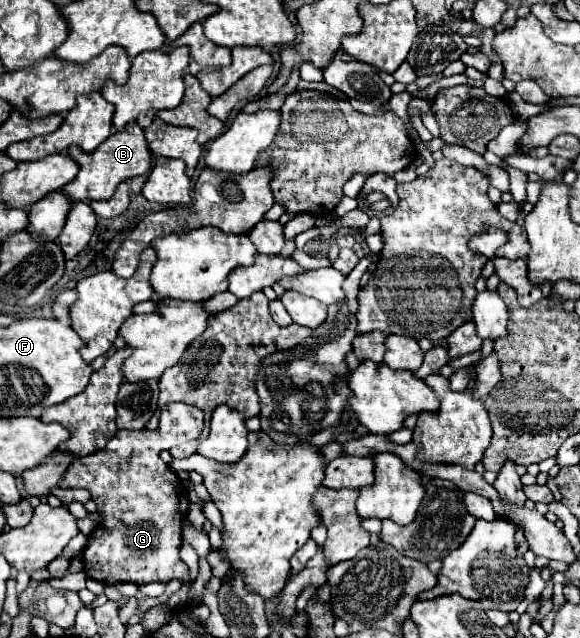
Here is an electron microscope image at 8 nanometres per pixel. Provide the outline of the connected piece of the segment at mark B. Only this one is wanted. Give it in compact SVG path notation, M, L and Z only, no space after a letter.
M131 121L123 131L113 133L99 149L93 153L85 153L79 145L69 147L69 155L79 163L79 173L75 181L67 183L61 191L69 195L73 201L85 201L85 199L109 199L115 193L115 187L131 177L143 175L151 167L151 151L149 143L145 139L143 129L139 127L137 121Z

